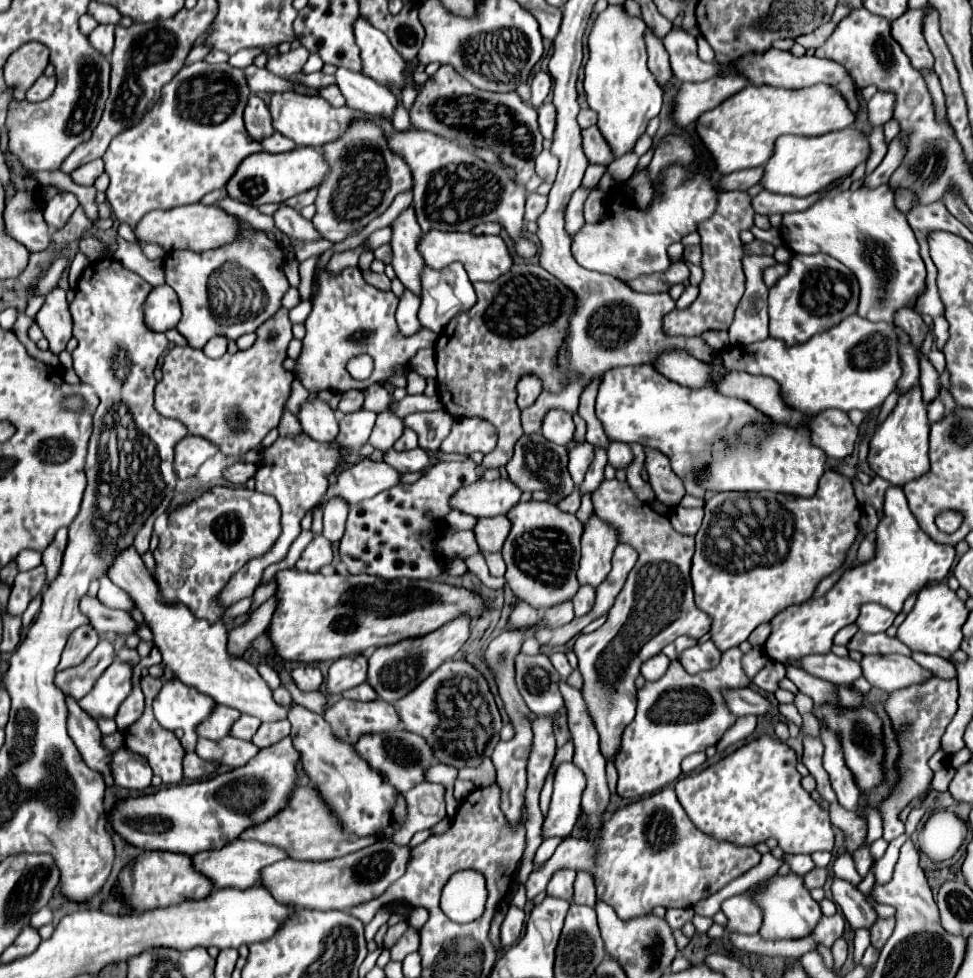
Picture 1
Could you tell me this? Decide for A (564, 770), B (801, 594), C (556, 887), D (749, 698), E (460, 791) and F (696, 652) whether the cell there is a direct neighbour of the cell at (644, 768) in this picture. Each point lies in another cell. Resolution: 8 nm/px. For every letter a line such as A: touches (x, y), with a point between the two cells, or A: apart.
A: apart
B: touches (729, 648)
C: apart
D: touches (726, 700)
E: apart
F: touches (702, 670)

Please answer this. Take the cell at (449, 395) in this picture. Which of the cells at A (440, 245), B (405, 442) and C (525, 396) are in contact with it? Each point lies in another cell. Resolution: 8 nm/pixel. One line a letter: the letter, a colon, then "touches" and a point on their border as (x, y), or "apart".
A: touches (495, 279)
B: apart
C: touches (517, 385)

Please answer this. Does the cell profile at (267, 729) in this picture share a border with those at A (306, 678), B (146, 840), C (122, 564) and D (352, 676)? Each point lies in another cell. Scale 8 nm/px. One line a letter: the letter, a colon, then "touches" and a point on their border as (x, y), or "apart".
A: apart
B: touches (275, 742)
C: touches (274, 720)
D: apart

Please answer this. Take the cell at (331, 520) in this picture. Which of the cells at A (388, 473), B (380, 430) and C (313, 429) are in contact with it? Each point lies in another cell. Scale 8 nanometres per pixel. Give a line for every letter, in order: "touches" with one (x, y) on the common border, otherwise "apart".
A: touches (338, 497)
B: apart
C: apart

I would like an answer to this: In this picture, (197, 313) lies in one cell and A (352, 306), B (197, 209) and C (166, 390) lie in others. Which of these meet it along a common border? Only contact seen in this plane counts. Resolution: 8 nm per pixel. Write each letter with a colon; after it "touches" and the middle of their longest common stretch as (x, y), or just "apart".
A: apart
B: touches (209, 249)
C: touches (266, 320)

